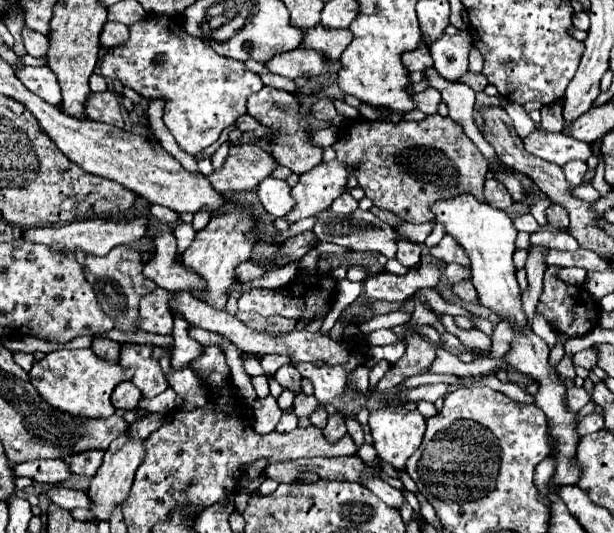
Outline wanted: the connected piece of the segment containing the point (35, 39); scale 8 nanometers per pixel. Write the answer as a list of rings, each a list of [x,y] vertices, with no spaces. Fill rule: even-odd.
[[[28,26],[22,28],[22,38],[24,38],[24,48],[30,56],[44,58],[48,50],[48,38],[44,34],[36,34],[34,30],[28,30]]]

